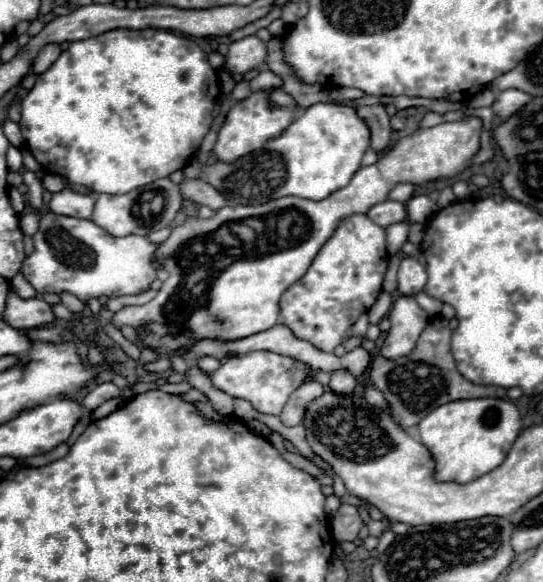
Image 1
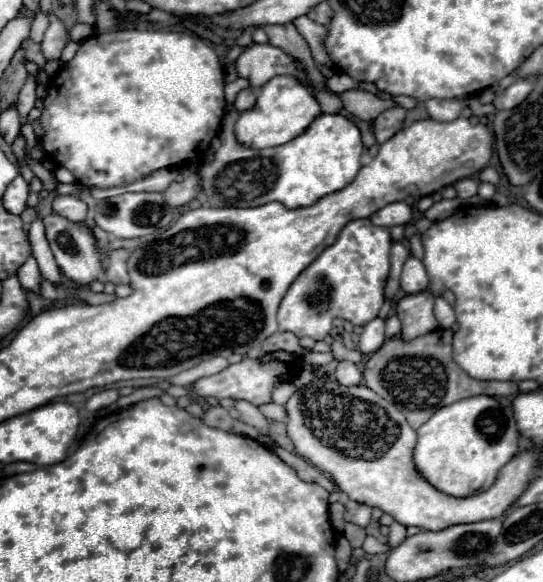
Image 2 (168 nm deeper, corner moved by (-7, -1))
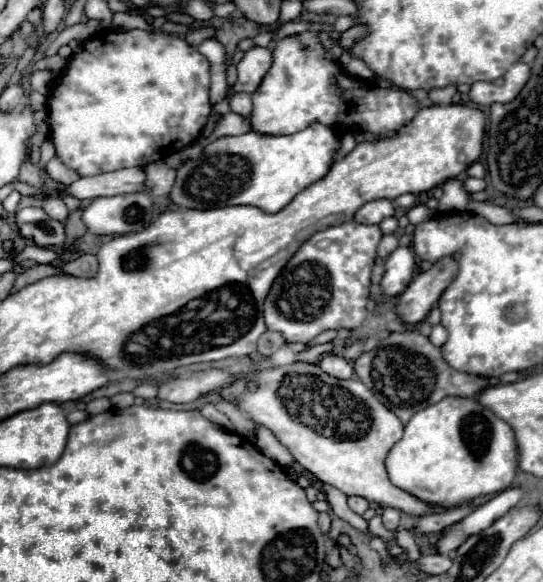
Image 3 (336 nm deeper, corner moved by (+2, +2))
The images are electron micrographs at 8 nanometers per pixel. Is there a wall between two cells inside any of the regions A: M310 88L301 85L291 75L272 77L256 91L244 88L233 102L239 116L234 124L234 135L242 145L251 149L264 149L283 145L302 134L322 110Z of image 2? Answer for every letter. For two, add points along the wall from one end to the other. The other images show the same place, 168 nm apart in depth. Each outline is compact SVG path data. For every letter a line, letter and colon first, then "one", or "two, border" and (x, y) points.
A: two, border (256, 91), (255, 103), (250, 108), (239, 113)

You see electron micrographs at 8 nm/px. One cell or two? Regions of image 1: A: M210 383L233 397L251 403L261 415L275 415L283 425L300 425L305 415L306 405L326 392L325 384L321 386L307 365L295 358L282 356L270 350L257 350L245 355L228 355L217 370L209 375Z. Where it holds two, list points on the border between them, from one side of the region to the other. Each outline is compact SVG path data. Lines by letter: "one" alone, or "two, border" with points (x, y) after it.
A: two, border (312, 377), (306, 379), (287, 398), (279, 415)

